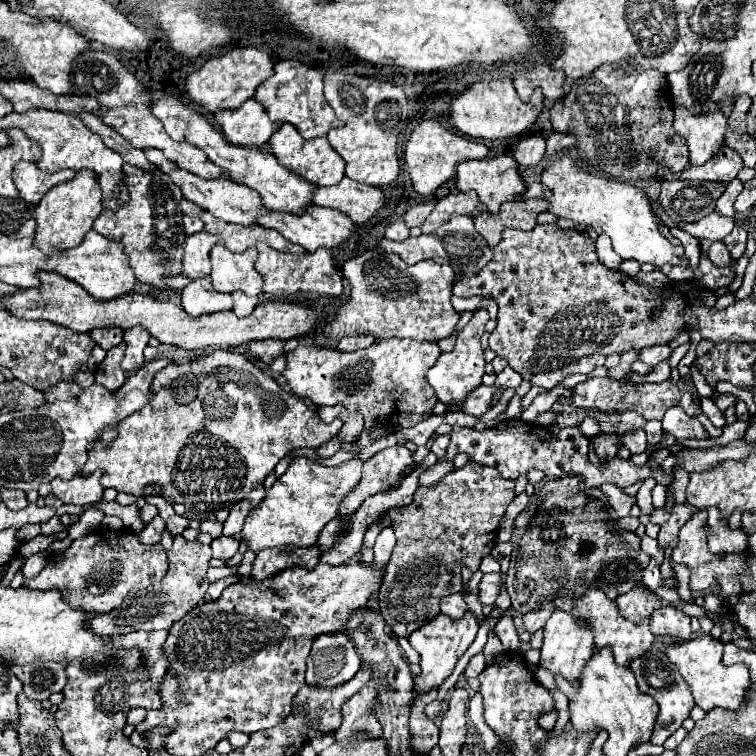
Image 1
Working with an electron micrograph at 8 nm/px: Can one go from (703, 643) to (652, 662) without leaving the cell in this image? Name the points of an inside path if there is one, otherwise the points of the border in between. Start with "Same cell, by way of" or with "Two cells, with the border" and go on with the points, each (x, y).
Two cells, with the border (665, 652), (666, 656), (672, 661), (672, 664), (676, 666), (682, 678), (686, 681), (694, 697), (695, 705)

